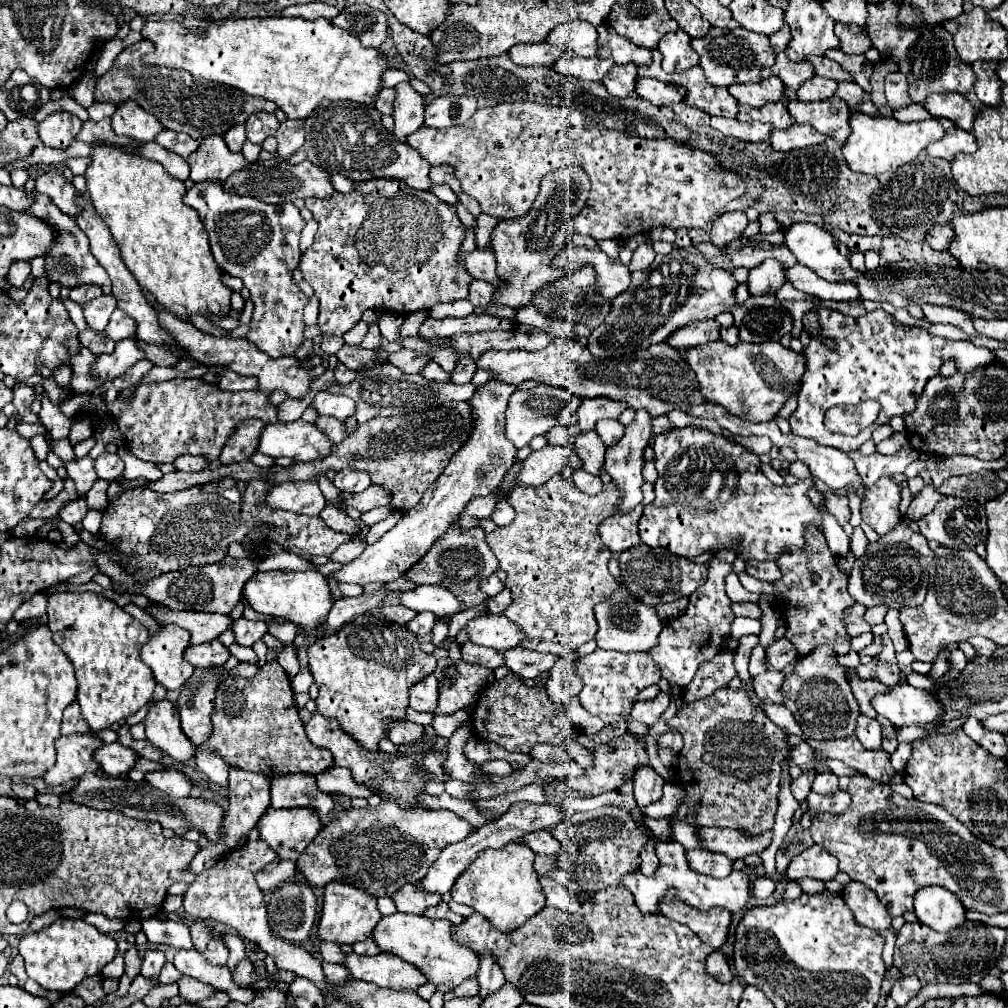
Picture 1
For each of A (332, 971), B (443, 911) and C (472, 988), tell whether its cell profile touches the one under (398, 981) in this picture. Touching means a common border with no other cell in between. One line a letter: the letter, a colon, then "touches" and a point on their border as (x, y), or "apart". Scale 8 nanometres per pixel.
A: touches (347, 969)
B: apart
C: apart

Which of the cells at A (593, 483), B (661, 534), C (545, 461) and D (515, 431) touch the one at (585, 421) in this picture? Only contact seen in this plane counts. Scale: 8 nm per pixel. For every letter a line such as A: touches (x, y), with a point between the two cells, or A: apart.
A: apart
B: apart
C: apart
D: touches (577, 410)

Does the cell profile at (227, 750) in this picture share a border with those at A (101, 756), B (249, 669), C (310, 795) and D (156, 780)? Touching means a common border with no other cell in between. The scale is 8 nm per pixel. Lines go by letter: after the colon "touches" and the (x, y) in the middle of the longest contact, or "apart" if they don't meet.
A: apart
B: touches (241, 676)
C: touches (293, 774)
D: apart

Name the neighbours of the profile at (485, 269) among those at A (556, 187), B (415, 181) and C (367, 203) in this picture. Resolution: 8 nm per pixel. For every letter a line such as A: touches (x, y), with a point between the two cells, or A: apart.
A: touches (495, 268)
B: apart
C: touches (469, 273)

